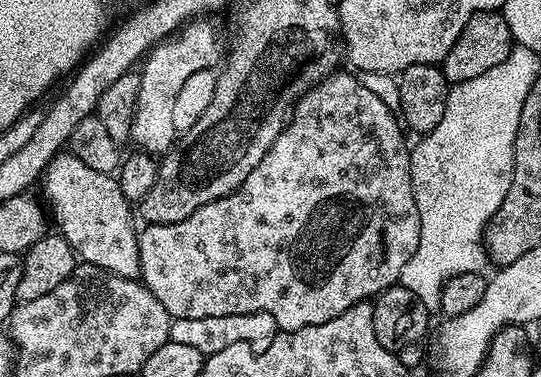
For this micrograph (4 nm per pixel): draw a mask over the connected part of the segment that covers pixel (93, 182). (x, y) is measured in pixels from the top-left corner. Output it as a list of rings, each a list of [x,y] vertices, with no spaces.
[[[71,153],[53,157],[42,176],[43,198],[52,202],[59,234],[83,262],[101,267],[118,277],[136,279],[140,274],[138,227],[132,224],[133,204],[122,193],[115,174],[98,173]]]

